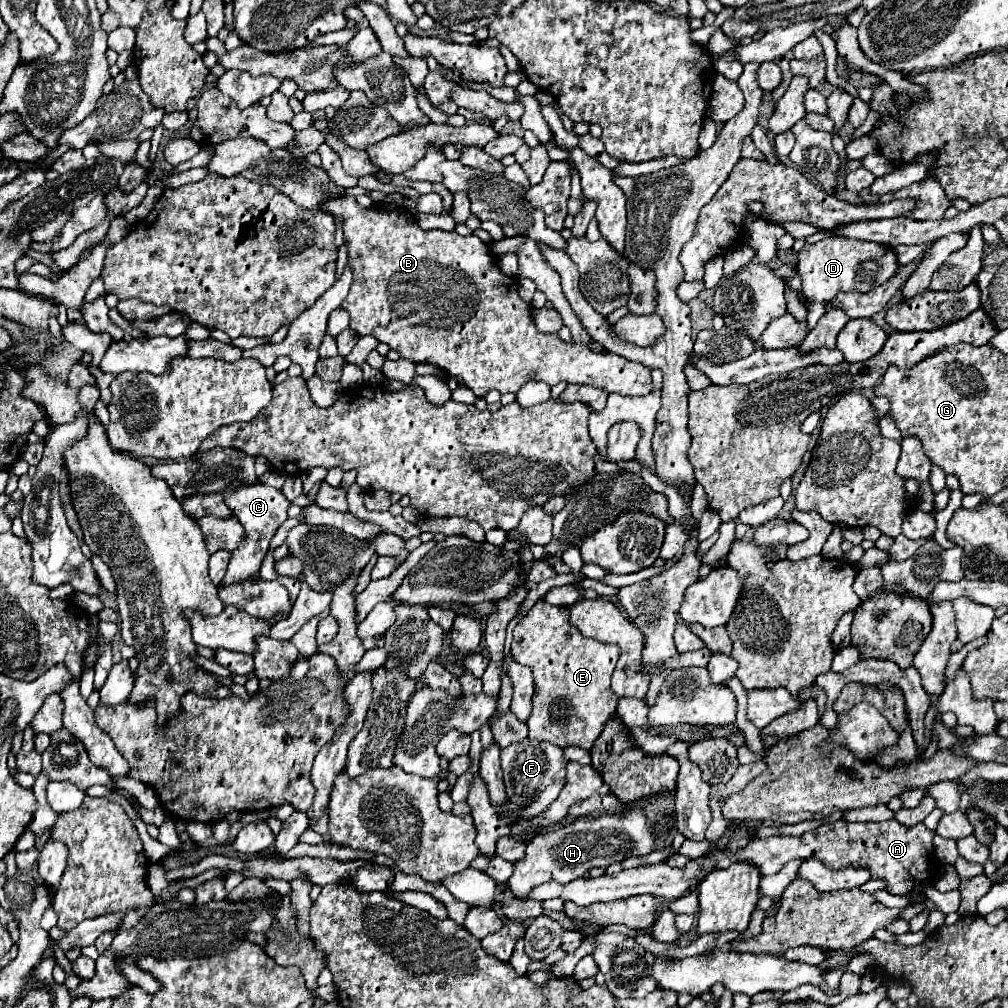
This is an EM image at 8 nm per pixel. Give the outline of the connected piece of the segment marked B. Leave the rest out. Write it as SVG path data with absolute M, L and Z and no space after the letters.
M326 195L320 201L320 209L334 215L334 217L342 217L342 231L344 231L344 241L348 247L348 265L352 269L352 287L350 293L346 297L346 301L342 301L340 307L344 307L350 313L350 329L356 335L374 335L380 343L386 343L390 349L398 351L400 357L416 361L416 363L432 363L438 365L440 369L444 369L446 373L450 373L452 377L462 377L466 387L470 387L474 391L474 395L482 397L486 395L490 389L496 389L500 393L516 393L524 383L528 381L544 381L550 387L554 387L560 381L566 383L580 383L580 385L602 385L602 389L606 389L608 393L618 393L618 395L648 395L652 391L652 379L650 379L650 369L632 361L626 361L620 355L614 353L594 353L590 351L586 345L580 343L564 343L556 333L540 333L534 325L532 319L532 305L522 301L518 295L518 287L516 287L516 279L510 275L504 275L496 263L496 259L492 257L492 253L488 251L488 245L482 243L478 237L468 235L468 237L460 237L456 231L442 231L442 229L432 229L426 231L422 229L414 215L400 207L386 207L386 205L372 205L372 207L362 207L356 203L354 197L350 195Z

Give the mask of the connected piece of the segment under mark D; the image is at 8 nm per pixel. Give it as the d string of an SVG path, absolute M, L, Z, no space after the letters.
M826 237L814 245L804 245L798 253L798 275L802 279L802 295L808 301L830 301L840 291L870 291L886 283L898 269L898 259L894 251L886 245L858 241L858 239L838 239Z

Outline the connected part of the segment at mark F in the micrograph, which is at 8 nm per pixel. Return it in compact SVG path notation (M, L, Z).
M526 739L526 741L514 743L506 749L502 749L500 765L502 765L502 773L504 773L504 787L506 787L508 801L512 801L520 807L534 803L548 785L552 785L554 781L558 781L566 775L566 763L568 761L566 761L562 749L558 749L558 745L550 745L548 741Z

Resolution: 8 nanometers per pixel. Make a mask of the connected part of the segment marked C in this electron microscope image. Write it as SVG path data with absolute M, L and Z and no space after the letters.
M254 483L252 487L240 487L240 489L228 491L228 493L224 493L224 501L230 507L230 511L234 513L234 517L238 517L238 521L244 527L244 541L238 549L232 551L232 557L228 563L228 573L222 581L222 585L230 585L234 581L242 581L244 577L252 577L260 571L262 559L270 547L274 533L288 519L286 511L288 511L290 501L278 489L262 485L262 483Z

